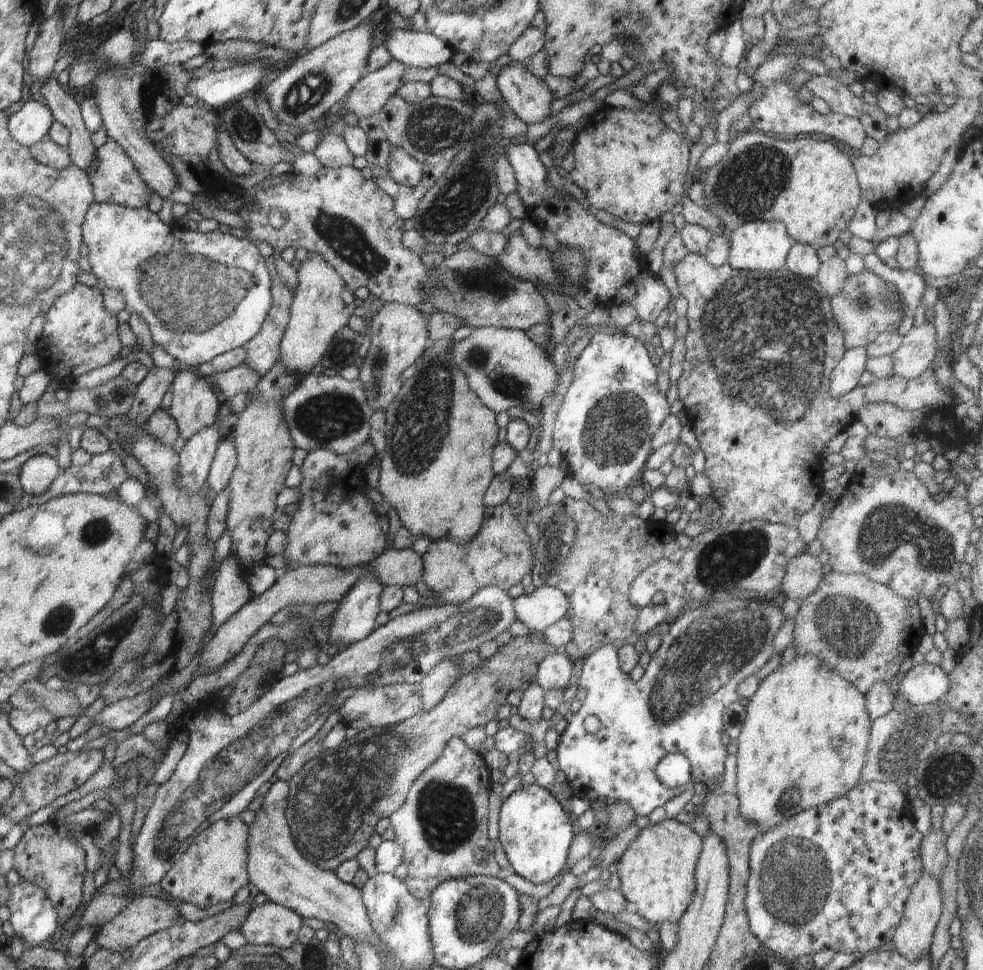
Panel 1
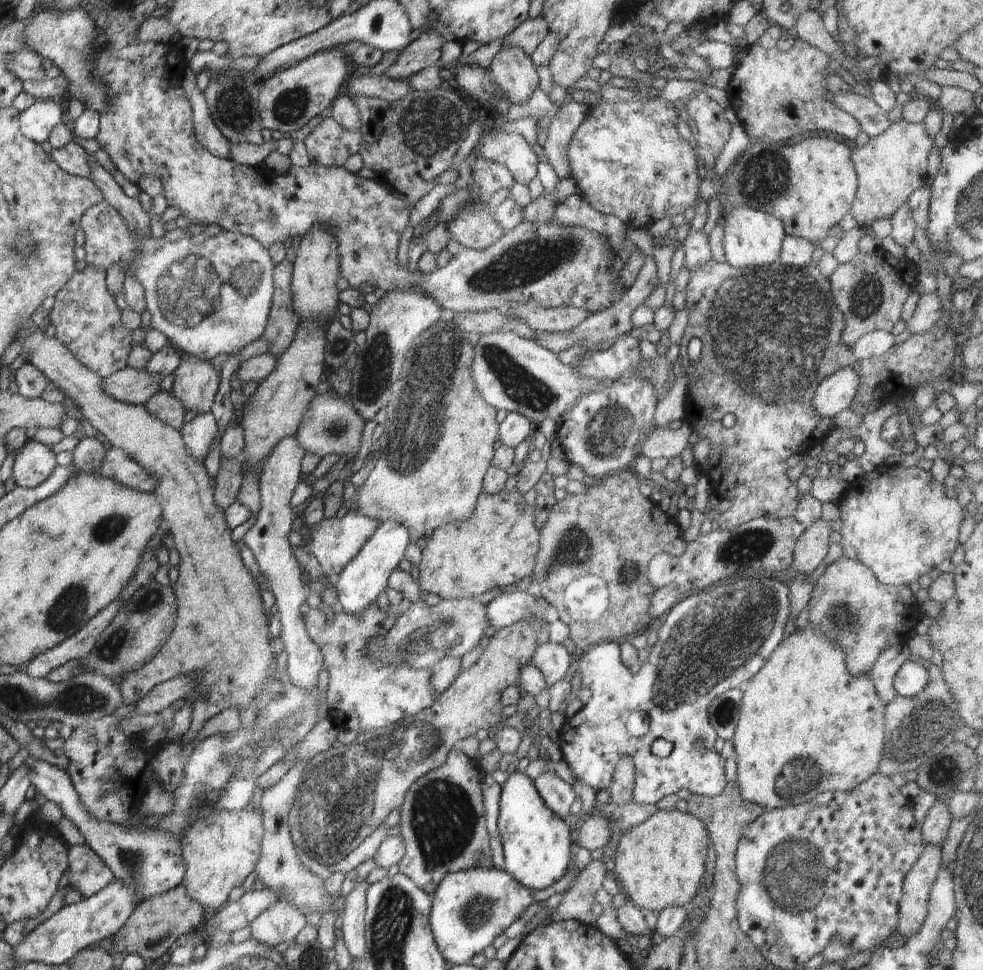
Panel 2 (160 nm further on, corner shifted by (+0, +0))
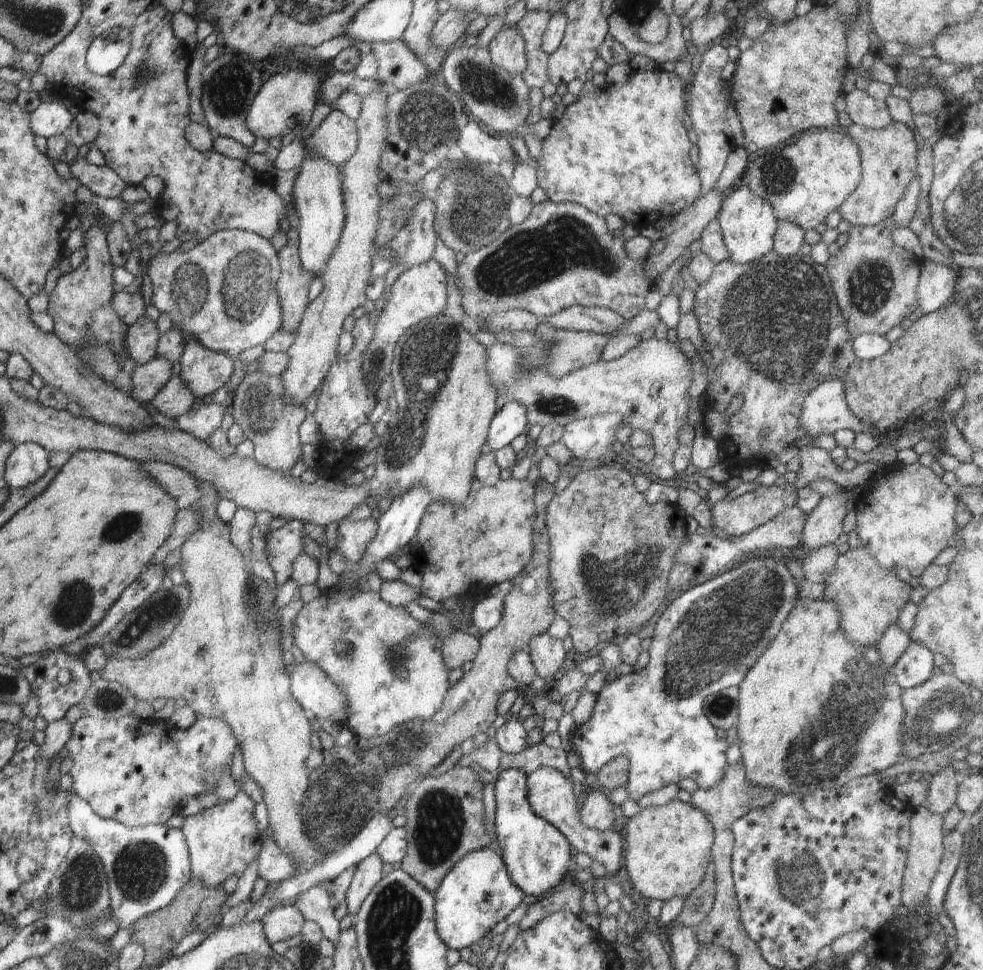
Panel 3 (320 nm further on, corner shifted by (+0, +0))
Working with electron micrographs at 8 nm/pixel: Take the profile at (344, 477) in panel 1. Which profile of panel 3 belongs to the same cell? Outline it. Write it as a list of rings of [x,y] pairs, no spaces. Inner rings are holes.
[[[370,517],[367,520],[349,521],[347,518],[339,522],[336,549],[346,562],[360,562],[368,544],[376,536],[377,521]]]

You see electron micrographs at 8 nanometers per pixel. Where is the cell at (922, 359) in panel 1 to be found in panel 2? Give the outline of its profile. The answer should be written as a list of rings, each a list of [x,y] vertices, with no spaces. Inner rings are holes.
[[[922,294],[914,315],[907,323],[908,332],[914,334],[927,334],[941,318],[943,305],[941,299],[935,294]]]

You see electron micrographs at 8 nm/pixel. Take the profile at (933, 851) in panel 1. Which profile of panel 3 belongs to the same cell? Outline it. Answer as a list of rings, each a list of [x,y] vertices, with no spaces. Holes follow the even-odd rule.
[[[953,766],[940,770],[932,776],[928,790],[928,809],[932,814],[938,814],[940,818],[955,806],[957,796],[958,776]]]

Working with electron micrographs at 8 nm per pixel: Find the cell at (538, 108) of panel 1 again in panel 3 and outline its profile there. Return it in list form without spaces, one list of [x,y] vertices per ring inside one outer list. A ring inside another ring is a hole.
[[[515,27],[500,30],[488,46],[491,62],[498,70],[512,76],[520,76],[522,72],[526,72],[528,60],[525,42]]]

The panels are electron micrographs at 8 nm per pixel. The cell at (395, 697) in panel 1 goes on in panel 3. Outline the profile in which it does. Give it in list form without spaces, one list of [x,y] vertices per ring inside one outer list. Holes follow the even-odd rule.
[[[368,587],[367,589],[362,589],[360,592],[354,592],[354,596],[349,596],[349,594],[336,594],[331,588],[321,590],[321,594],[318,598],[311,602],[304,603],[303,608],[295,620],[294,636],[296,646],[304,653],[306,660],[318,664],[320,669],[329,676],[329,680],[340,688],[342,694],[346,694],[348,720],[346,720],[346,724],[342,723],[341,725],[350,728],[356,737],[373,738],[387,734],[390,730],[394,729],[394,726],[406,724],[406,722],[410,722],[410,720],[432,718],[442,707],[446,692],[449,690],[449,670],[446,668],[445,663],[442,662],[441,654],[443,640],[440,640],[438,636],[432,638],[432,634],[424,634],[424,624],[412,618],[407,612],[406,607],[386,604],[378,593],[371,591]]]

